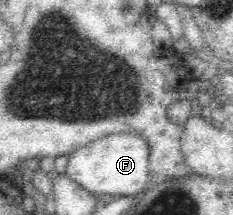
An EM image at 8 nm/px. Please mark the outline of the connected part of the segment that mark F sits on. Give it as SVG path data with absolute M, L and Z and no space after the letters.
M143 130L113 132L79 148L70 156L66 172L92 194L107 194L116 198L131 198L147 189L150 174L151 142Z

